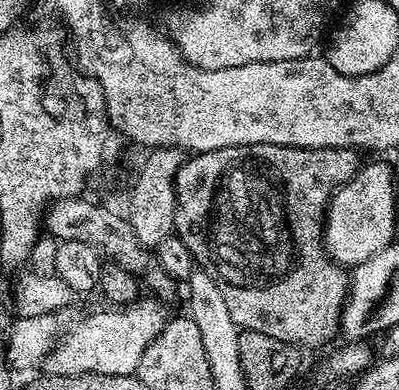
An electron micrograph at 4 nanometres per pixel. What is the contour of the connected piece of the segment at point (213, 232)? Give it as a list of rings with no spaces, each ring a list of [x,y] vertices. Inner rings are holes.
[[[245,144],[243,146],[233,146],[232,148],[222,148],[221,150],[213,150],[212,152],[201,152],[192,155],[190,158],[184,159],[183,164],[177,170],[175,175],[175,227],[174,231],[179,234],[187,234],[183,232],[207,232],[207,252],[211,255],[210,267],[213,269],[213,275],[217,286],[221,290],[221,298],[225,298],[225,306],[229,306],[229,314],[233,318],[233,322],[240,330],[256,332],[257,334],[269,334],[269,338],[281,338],[281,342],[293,344],[296,346],[304,346],[303,344],[319,344],[331,331],[340,327],[340,320],[343,316],[343,306],[347,301],[349,276],[346,271],[332,257],[327,254],[327,246],[323,242],[323,229],[325,227],[325,217],[327,214],[327,205],[331,203],[331,197],[334,196],[336,188],[340,188],[346,180],[352,180],[355,173],[361,167],[361,160],[354,156],[356,153],[351,148],[290,148],[286,144]]]

